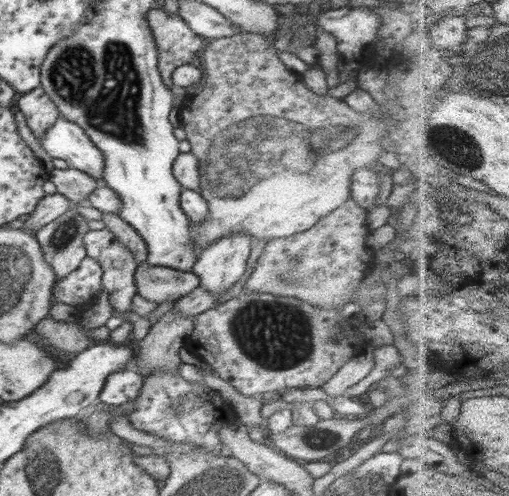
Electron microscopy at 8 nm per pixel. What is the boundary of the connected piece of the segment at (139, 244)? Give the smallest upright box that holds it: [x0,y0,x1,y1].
[101,212,147,264]

